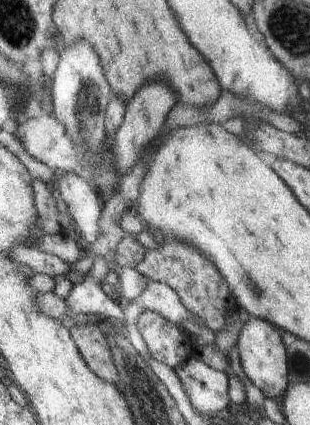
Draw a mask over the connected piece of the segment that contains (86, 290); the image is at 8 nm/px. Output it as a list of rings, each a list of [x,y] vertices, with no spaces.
[[[94,256],[92,268],[85,279],[73,285],[71,292],[65,298],[66,313],[58,319],[64,327],[75,323],[76,315],[86,313],[92,317],[120,320],[126,327],[124,312],[104,290],[106,270],[109,269],[109,259]]]

